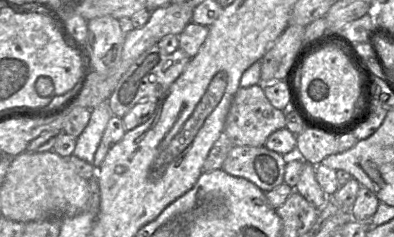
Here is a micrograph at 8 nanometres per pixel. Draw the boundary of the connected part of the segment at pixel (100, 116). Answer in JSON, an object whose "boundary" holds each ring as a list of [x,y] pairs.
{"boundary":[[[102,103],[91,110],[91,117],[86,128],[76,139],[76,148],[73,153],[76,157],[93,164],[95,153],[111,117],[108,103]]]}

